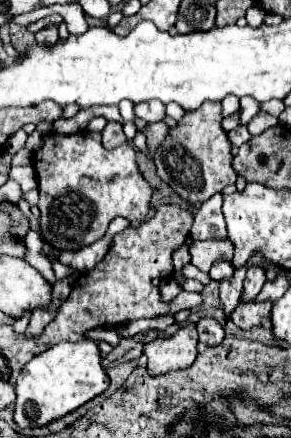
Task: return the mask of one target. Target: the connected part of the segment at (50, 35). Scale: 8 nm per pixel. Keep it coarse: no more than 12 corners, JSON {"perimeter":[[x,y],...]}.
{"perimeter":[[55,28],[35,34],[41,46],[57,44],[59,36]]}

